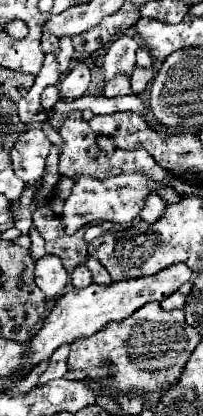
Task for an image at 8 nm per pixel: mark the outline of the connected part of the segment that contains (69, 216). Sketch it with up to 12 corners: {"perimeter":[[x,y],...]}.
{"perimeter":[[139,173],[77,177],[61,213],[67,233],[125,225],[159,187]]}

